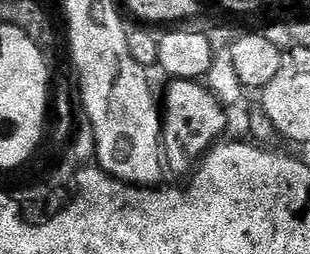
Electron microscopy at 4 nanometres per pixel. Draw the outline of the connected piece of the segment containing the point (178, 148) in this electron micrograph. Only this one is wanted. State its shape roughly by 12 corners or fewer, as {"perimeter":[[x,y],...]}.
{"perimeter":[[198,80],[160,100],[164,164],[193,173],[227,135],[228,108]]}

